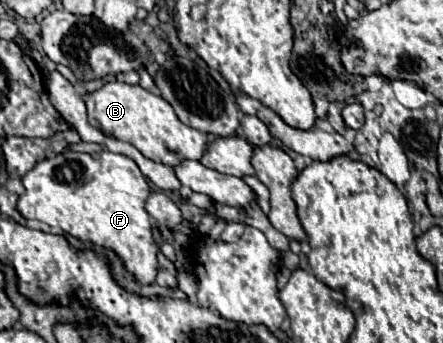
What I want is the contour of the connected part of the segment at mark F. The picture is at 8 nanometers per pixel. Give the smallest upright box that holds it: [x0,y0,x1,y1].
[18,152,158,284]

